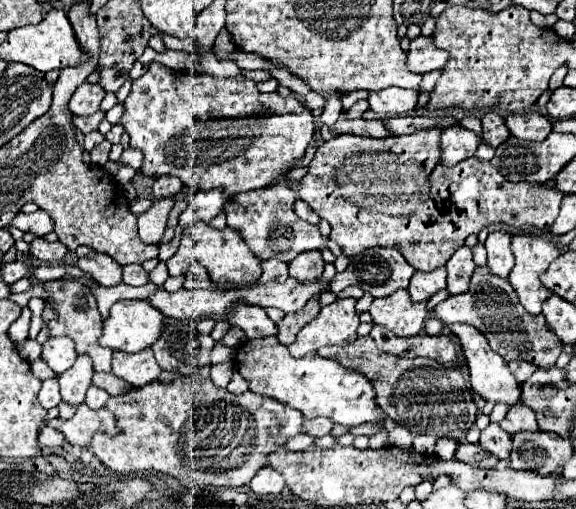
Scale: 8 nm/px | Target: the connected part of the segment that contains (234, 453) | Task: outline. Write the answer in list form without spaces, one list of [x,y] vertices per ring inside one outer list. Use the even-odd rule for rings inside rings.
[[[177,377],[175,381],[163,385],[153,381],[141,389],[131,389],[129,393],[109,397],[105,407],[115,415],[117,433],[95,433],[89,451],[115,473],[135,473],[135,471],[159,471],[179,479],[185,487],[241,487],[247,485],[253,475],[267,465],[271,451],[285,447],[289,439],[301,433],[303,415],[297,409],[273,401],[269,397],[253,395],[231,395],[227,389],[215,387],[211,379],[203,377]]]

